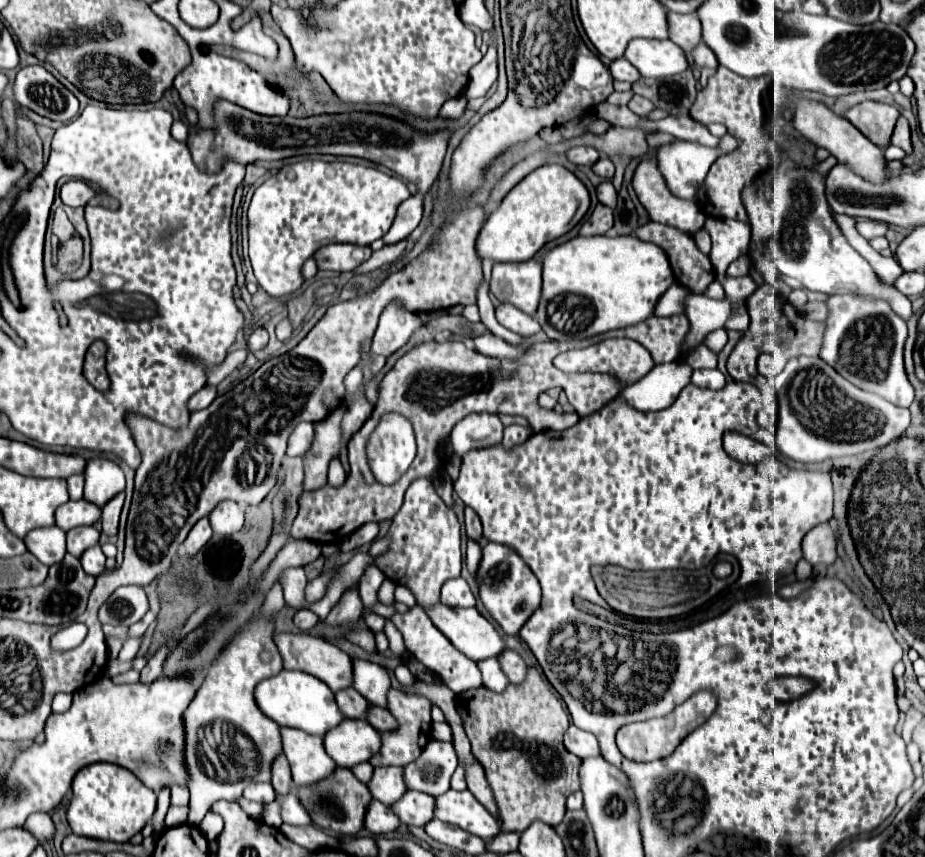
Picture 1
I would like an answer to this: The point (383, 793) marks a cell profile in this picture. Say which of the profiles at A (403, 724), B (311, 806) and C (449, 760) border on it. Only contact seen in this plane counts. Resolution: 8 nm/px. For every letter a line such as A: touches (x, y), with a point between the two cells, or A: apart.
A: touches (389, 765)
B: touches (369, 791)
C: touches (404, 780)

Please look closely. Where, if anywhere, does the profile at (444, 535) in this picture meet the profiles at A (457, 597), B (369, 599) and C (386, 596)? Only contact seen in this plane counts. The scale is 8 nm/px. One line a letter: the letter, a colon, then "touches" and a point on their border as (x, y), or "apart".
A: touches (442, 586)
B: touches (380, 570)
C: touches (391, 581)

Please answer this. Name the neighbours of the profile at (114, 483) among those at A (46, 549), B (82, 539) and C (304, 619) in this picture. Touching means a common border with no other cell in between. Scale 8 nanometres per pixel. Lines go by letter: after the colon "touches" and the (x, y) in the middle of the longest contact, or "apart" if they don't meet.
A: apart
B: apart
C: apart

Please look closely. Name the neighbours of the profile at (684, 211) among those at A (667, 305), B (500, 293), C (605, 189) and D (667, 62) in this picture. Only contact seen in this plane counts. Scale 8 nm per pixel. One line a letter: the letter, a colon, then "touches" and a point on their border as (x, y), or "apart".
A: apart
B: apart
C: apart
D: apart

